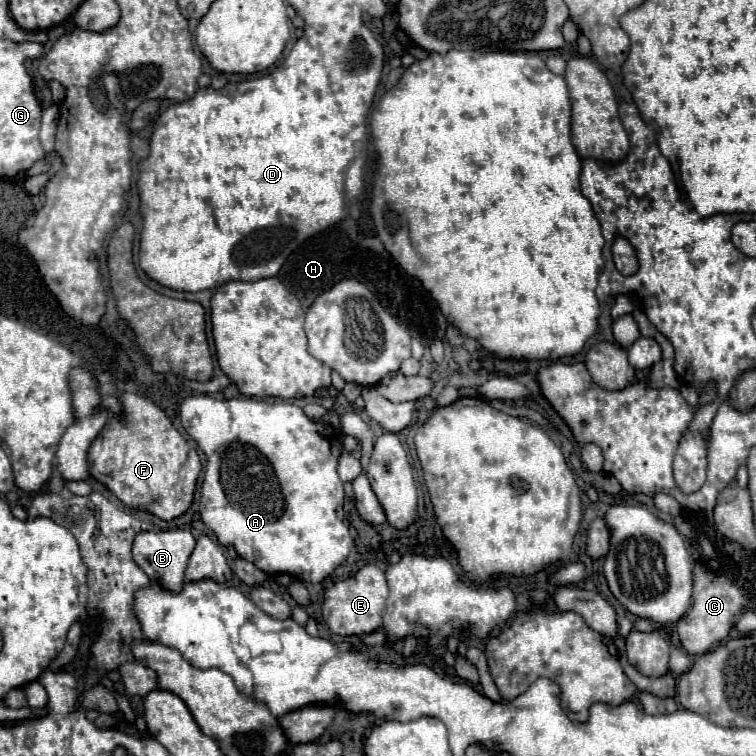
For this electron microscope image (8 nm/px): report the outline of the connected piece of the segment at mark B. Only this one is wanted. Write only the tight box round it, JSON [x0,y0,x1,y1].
[133,529,195,591]

